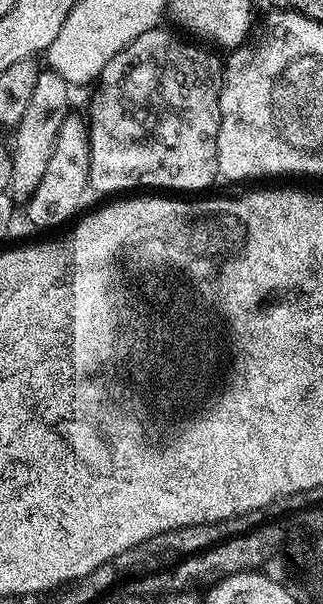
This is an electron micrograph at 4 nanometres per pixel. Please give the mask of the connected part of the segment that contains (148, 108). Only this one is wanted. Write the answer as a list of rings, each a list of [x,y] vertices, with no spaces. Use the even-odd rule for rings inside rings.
[[[163,30],[141,33],[137,41],[121,49],[121,53],[117,53],[117,57],[113,57],[109,65],[105,65],[94,84],[95,96],[91,99],[91,115],[89,114],[87,128],[91,154],[89,187],[92,192],[100,191],[101,194],[107,195],[103,197],[111,197],[116,193],[131,193],[136,189],[203,193],[219,175],[217,133],[221,125],[224,60],[218,59],[215,56],[218,54],[206,46],[196,45],[178,34],[170,35]]]

